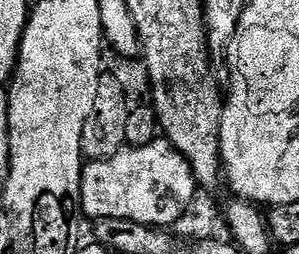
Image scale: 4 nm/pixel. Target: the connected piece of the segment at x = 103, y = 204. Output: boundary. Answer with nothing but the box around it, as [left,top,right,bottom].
[79,140,197,228]

